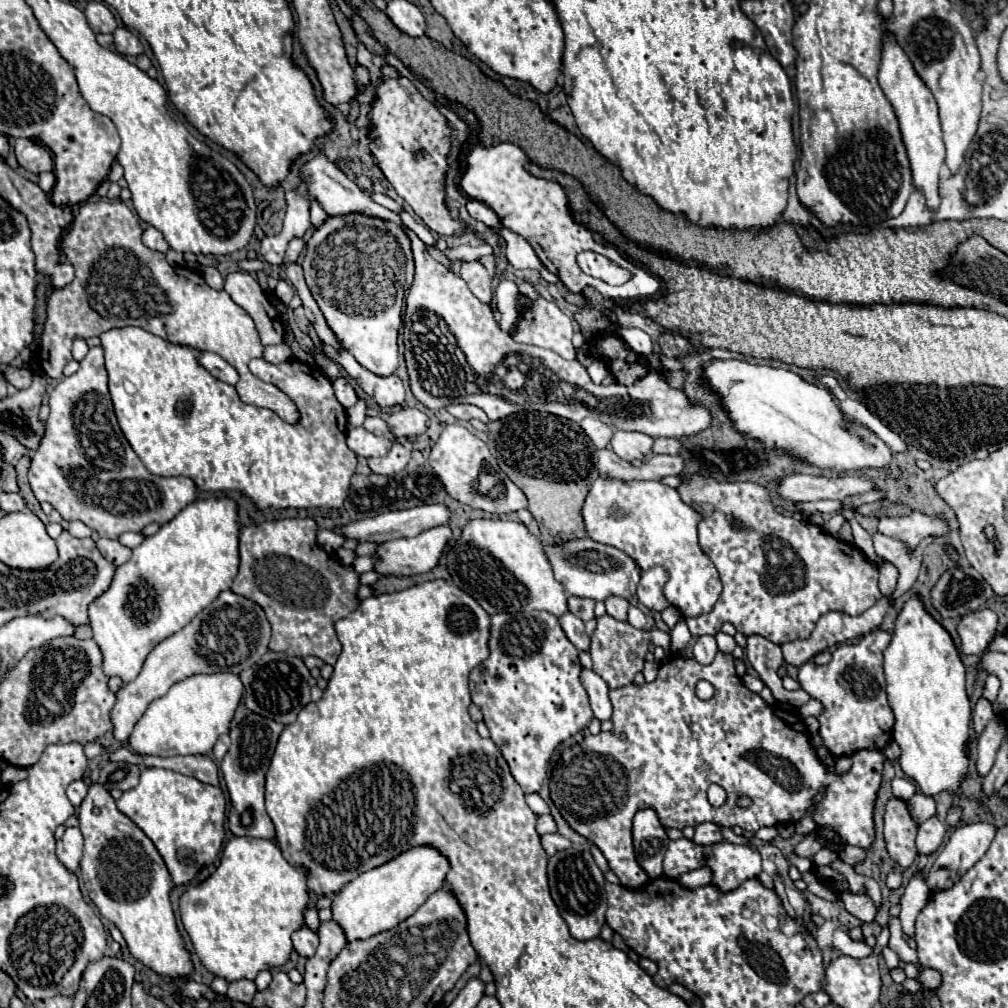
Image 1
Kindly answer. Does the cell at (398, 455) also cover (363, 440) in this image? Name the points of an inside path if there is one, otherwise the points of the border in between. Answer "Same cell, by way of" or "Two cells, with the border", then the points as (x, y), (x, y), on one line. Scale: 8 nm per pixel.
Two cells, with the border (364, 460), (366, 458), (383, 458), (388, 453), (388, 450), (391, 448), (391, 445), (394, 445), (397, 441)

